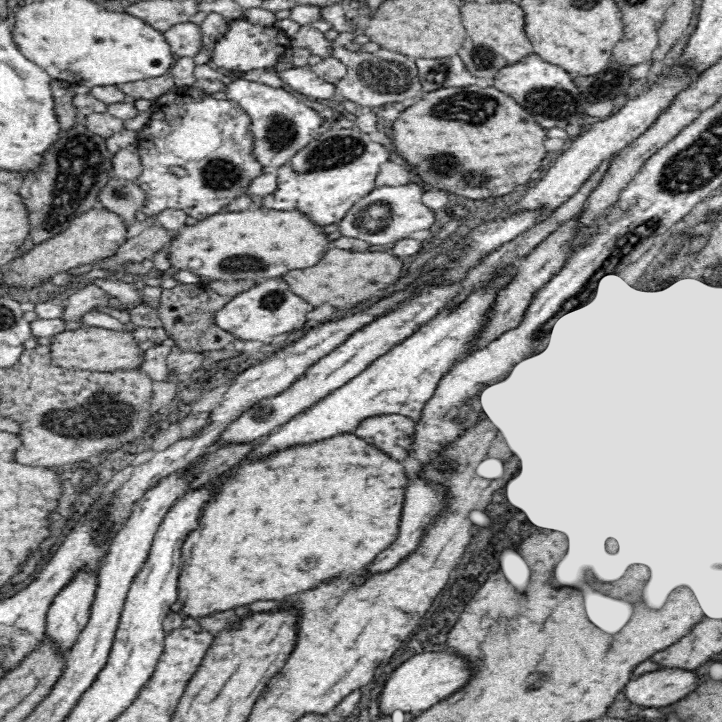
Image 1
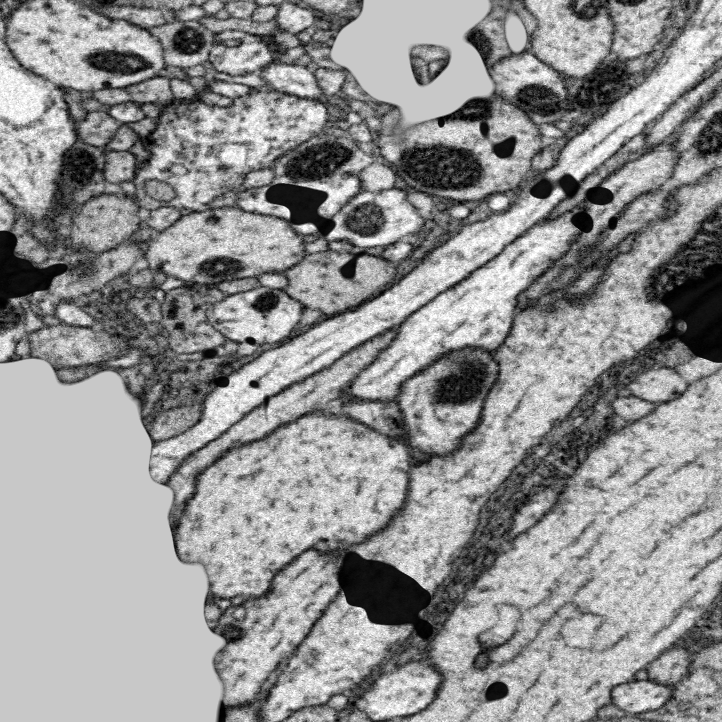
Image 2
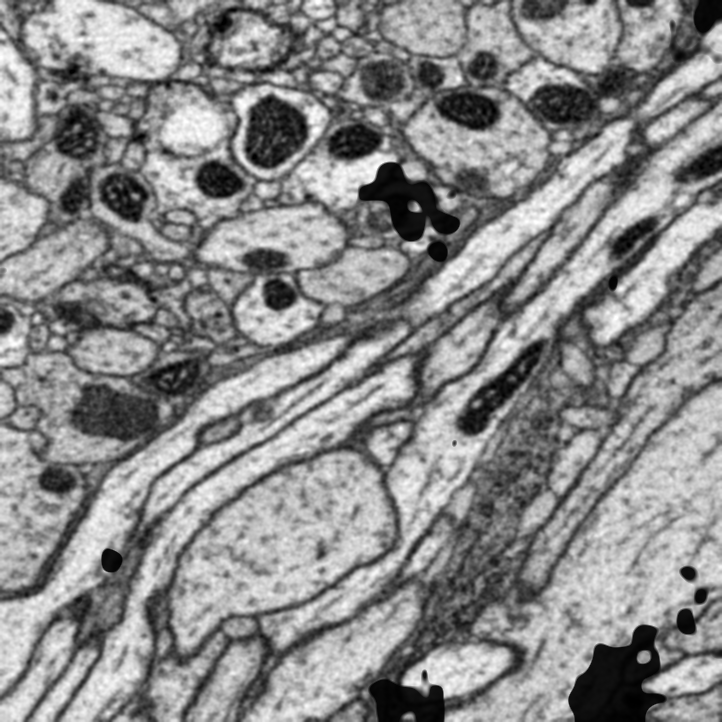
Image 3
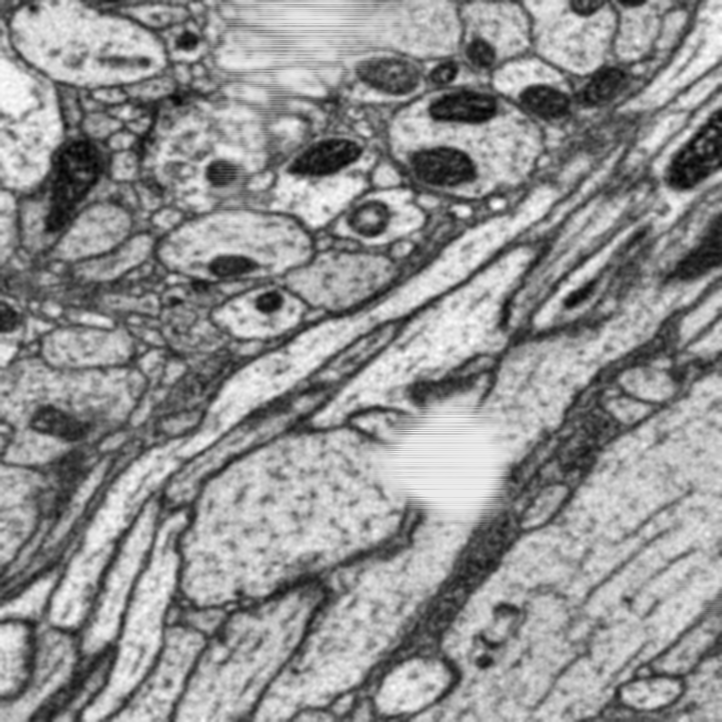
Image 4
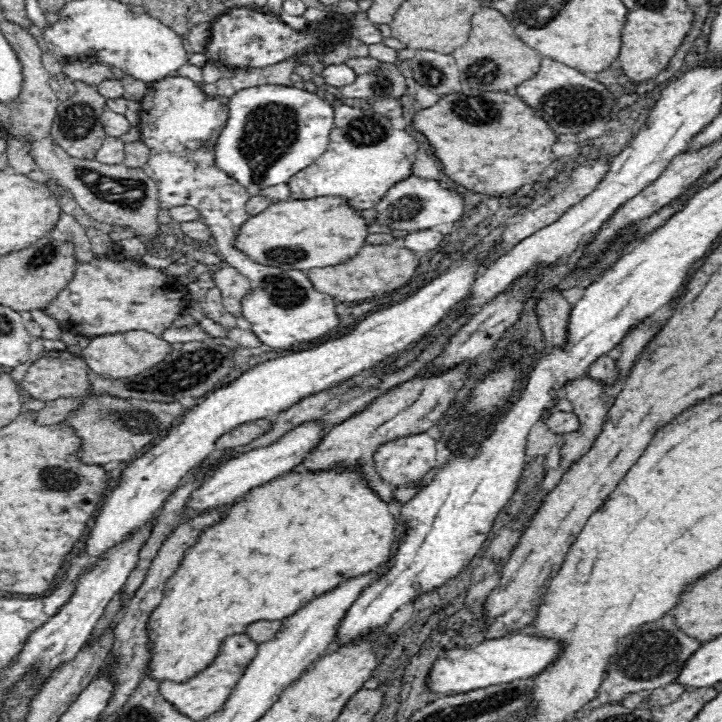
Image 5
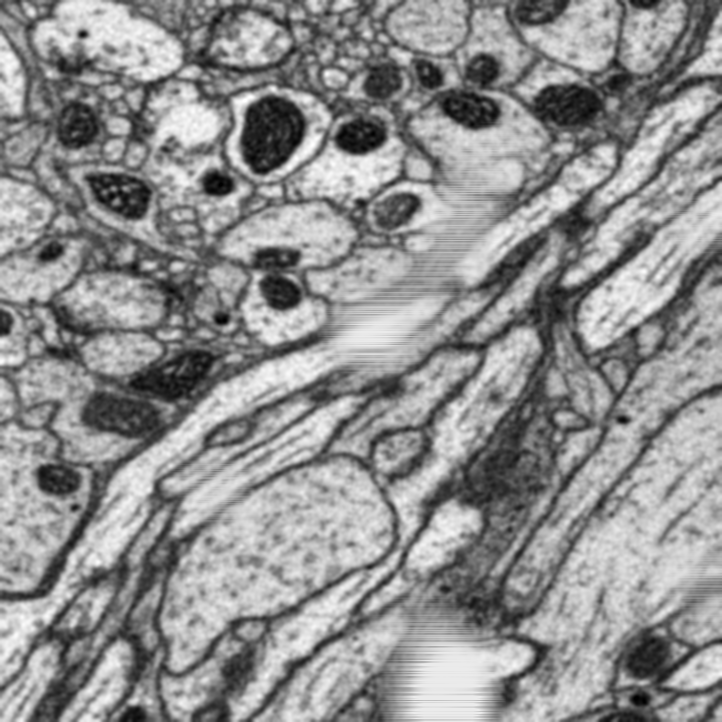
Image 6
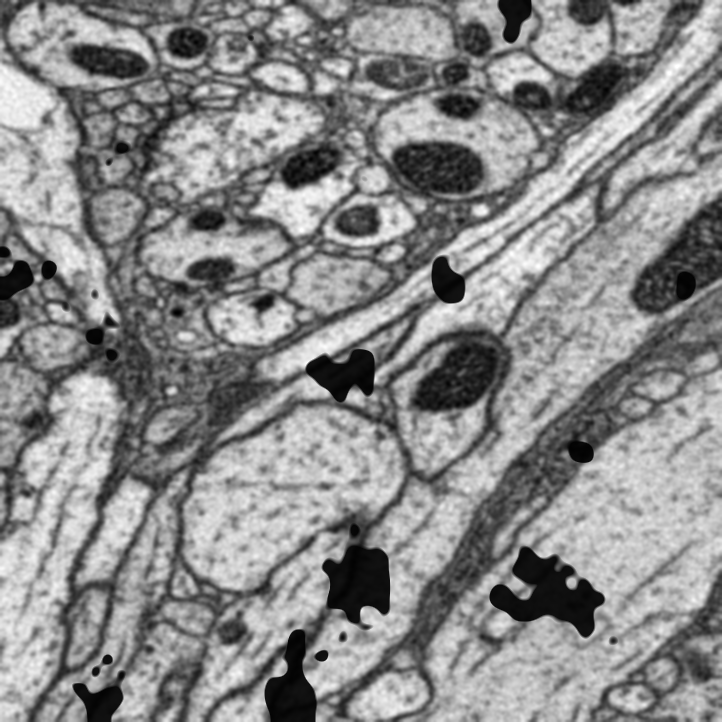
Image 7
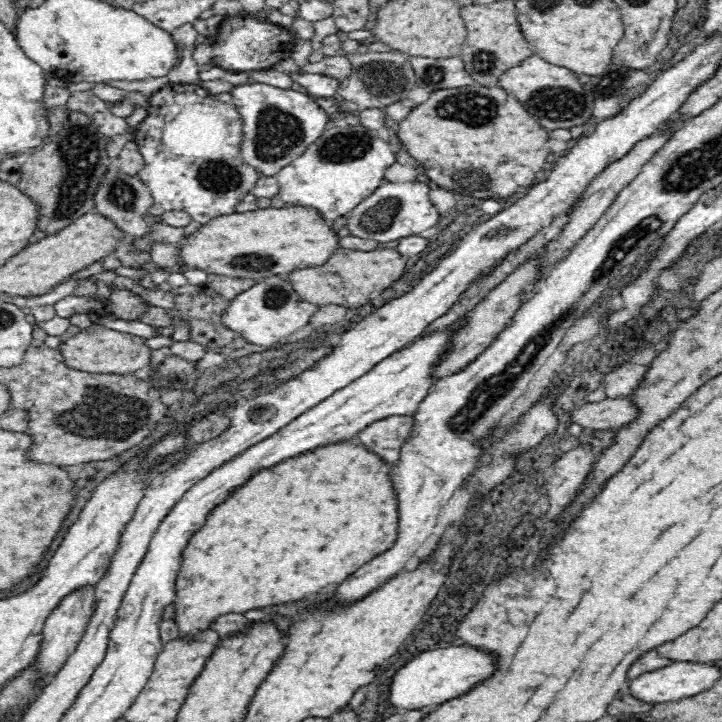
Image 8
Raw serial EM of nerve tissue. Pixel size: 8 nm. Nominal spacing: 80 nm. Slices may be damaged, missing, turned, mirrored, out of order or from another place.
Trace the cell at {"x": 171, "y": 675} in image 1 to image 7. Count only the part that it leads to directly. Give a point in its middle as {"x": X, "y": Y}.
{"x": 121, "y": 718}

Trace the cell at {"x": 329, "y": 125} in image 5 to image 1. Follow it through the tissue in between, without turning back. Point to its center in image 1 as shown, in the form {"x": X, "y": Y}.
{"x": 282, "y": 124}

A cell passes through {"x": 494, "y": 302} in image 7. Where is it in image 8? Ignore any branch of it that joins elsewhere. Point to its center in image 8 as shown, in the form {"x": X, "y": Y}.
{"x": 394, "y": 388}

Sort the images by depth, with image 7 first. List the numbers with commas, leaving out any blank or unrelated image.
7, 2, 4, 1, 8, 3, 6, 5

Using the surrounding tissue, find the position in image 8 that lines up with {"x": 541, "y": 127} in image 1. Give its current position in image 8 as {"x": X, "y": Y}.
{"x": 541, "y": 127}

